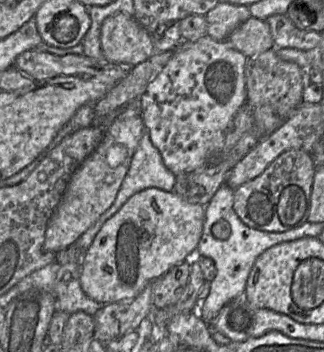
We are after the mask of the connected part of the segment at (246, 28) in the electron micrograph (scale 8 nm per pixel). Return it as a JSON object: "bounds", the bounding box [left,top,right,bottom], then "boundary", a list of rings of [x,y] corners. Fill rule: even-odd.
{"bounds":[225,16,275,57],"boundary":[[[252,16],[238,26],[225,41],[247,57],[275,48],[268,23]]]}

